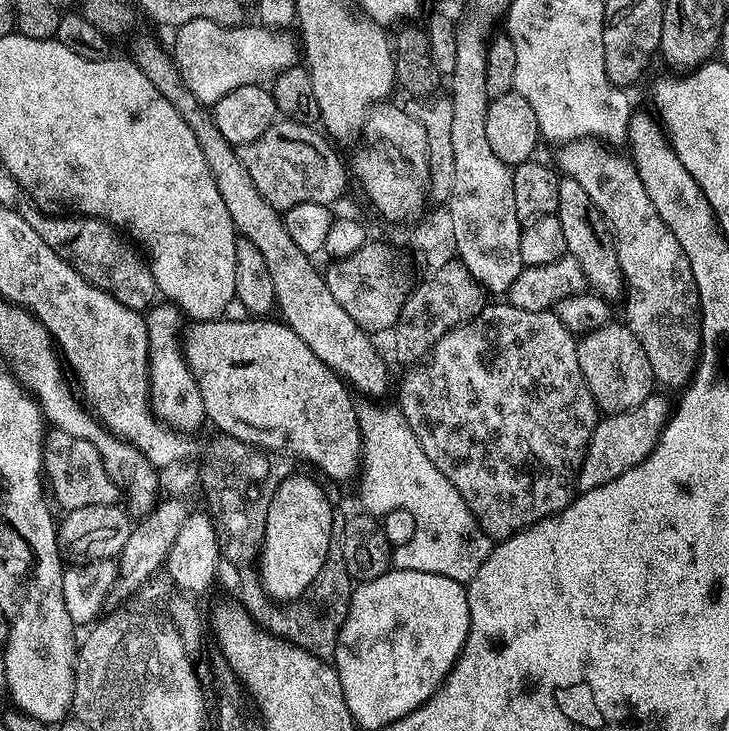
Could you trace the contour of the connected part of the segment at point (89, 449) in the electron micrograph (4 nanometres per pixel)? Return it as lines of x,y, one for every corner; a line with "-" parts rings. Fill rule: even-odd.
49,431
44,437
44,466
46,484
50,489
53,501
61,504
61,509
81,508
103,503
116,504
121,499
122,493
115,482
106,474
106,466
102,466
102,458
90,442
82,438
74,438
65,432

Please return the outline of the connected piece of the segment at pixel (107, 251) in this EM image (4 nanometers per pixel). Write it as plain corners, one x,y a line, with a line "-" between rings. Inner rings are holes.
31,207
23,209
22,215
26,222
30,222
34,230
38,230
46,246
53,248
66,263
77,268
94,286
106,290
111,296
118,298
122,306
132,308
135,312
143,313
157,303
158,293
151,267
146,263
145,257
123,235
120,237
116,233
119,231
113,225
107,224
104,220
95,220
93,216
45,214
39,207

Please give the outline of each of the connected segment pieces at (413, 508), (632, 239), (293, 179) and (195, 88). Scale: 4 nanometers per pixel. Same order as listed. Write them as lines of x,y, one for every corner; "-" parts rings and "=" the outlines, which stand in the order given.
366,402
370,404
360,404
356,410
356,421
360,423
360,443
362,445
362,467
358,472
360,480
360,504
361,509
391,510
401,508
410,514
414,514
416,529
414,538
409,544
403,544
392,549
392,568
402,570
418,570
426,574
442,574
454,578
460,584
467,585
468,581
473,580
486,558
492,553
494,541
480,529
480,523
474,518
470,506
454,490
450,478
446,478
426,458
426,450
414,438
414,430
406,422
406,418
400,412
399,407
379,408
376,402
=
572,138
561,144
564,145
556,156
555,167
567,179
578,182
586,194
590,194
590,202
598,206
612,232
618,266
627,285
623,323
634,334
634,338
642,342
642,350
646,350
656,384
683,389
691,381
700,359
700,295
694,282
694,270
690,270
690,262
682,246
678,246
678,238
674,238
666,222
662,222
658,210
654,210
654,202
650,202
650,194
646,194
646,186
642,186
642,178
638,178
636,168
627,155
619,156
611,152
604,145
607,143
596,138
=
280,118
266,130
266,134
262,134
262,138
239,145
242,166
246,166
250,178
254,178
258,194
262,194
262,198
281,214
302,202
335,205
335,200
347,190
348,180
350,184
349,169
332,149
333,141
323,131
316,130
311,124
=
196,18
175,29
173,36
174,44
170,46
173,60
186,82
187,89
206,106
214,106
231,90
241,86
267,85
275,80
278,74
295,67
300,60
300,46
293,33
290,35
289,31
271,29
260,24
222,27
220,23
209,19

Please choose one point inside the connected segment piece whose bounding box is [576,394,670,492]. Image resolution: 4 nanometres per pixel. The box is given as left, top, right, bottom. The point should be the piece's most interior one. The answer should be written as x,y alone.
621,439

